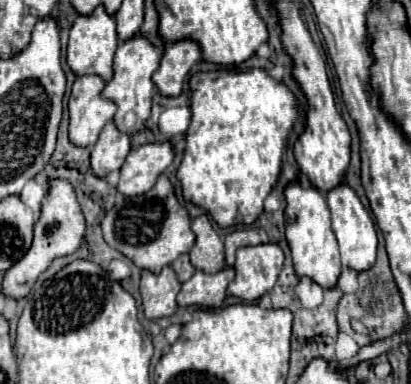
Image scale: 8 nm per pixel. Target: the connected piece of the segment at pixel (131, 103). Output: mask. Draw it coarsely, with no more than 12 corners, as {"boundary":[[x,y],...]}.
{"boundary":[[141,34],[119,42],[101,90],[113,122],[133,136],[151,114],[161,50]]}

